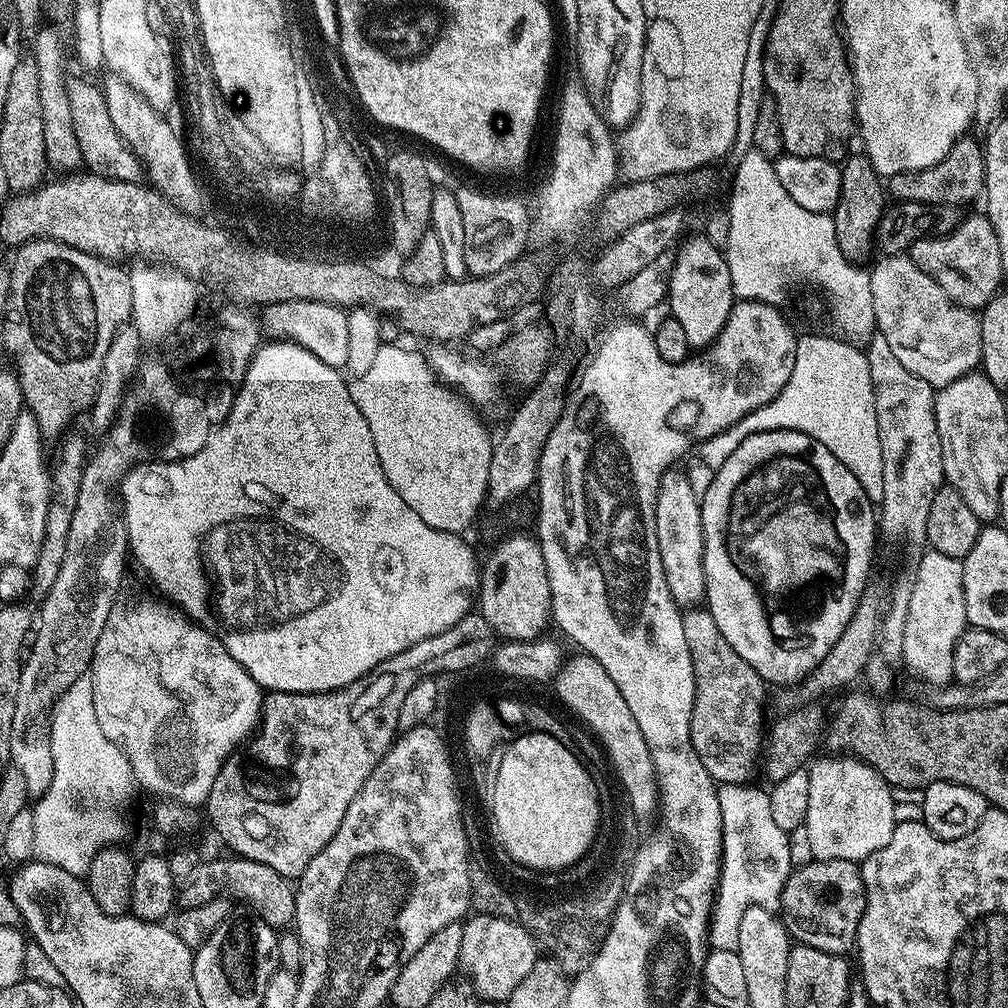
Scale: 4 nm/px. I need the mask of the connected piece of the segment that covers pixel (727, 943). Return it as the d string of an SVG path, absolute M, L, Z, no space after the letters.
M720 784L716 793L722 810L723 855L706 940L712 948L734 952L738 946L738 922L742 922L742 914L750 906L779 909L784 884L794 870L792 844L789 833L774 822L765 791L751 792L744 784Z

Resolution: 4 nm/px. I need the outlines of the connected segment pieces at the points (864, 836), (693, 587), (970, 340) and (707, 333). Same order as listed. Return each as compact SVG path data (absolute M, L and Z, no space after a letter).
M828 754L825 760L818 760L807 769L808 801L802 829L802 835L808 839L808 848L813 852L811 855L817 860L865 860L870 854L882 850L896 829L898 815L896 804L892 801L893 789L862 760L844 754Z
M673 466L662 474L658 482L654 526L658 538L658 554L662 558L662 574L670 590L672 600L678 606L696 606L704 600L704 587L700 585L704 577L704 535L702 534L702 514L700 513L701 497L690 490L686 474L679 467Z
M881 255L879 259L869 271L875 331L886 338L894 358L934 390L973 371L980 363L982 350L977 313L954 303L930 274L918 270L911 255Z
M696 234L693 240L687 240L679 245L676 252L676 264L669 276L666 299L671 315L682 322L689 345L693 349L704 350L726 326L734 295L723 251L715 248L703 234Z

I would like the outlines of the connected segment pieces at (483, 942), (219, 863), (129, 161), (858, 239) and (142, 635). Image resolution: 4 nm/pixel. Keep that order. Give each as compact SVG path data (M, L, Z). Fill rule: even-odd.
M474 914L469 915L462 924L459 967L468 971L471 991L477 997L486 994L486 1000L507 1001L505 992L512 992L514 986L518 986L518 982L534 968L532 940L520 928L504 921L478 918L478 930L482 934L474 934L470 922L474 922Z
M243 858L228 859L232 860L205 859L199 864L194 870L194 874L190 874L190 878L179 889L179 907L202 906L202 902L212 900L223 890L229 897L237 896L240 900L249 900L256 907L253 909L262 910L264 921L272 928L280 930L291 925L296 915L296 893L293 885L289 883L285 876L278 874L278 870L270 870L270 866L266 866L262 862L254 862Z
M88 80L68 81L68 96L72 100L72 121L74 134L78 134L78 146L82 146L83 167L89 173L105 176L118 182L141 183L145 179L144 165L139 157L132 152L132 148L118 130L114 128L106 108L106 98L99 83L91 84Z
M851 156L841 165L839 200L831 217L842 254L848 261L862 262L862 259L874 250L875 230L886 207L886 186L867 156Z
M152 600L112 605L90 665L94 714L98 714L102 734L123 748L139 787L141 784L157 792L160 798L200 806L207 801L224 759L241 747L259 725L265 693L243 666L230 658L226 646L213 632L192 623L183 612L168 608L159 608Z

